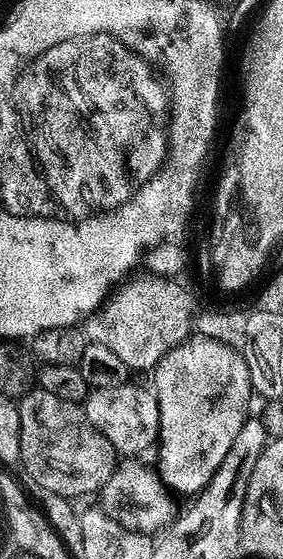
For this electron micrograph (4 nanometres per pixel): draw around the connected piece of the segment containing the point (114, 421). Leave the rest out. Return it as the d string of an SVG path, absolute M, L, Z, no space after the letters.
M129 384L118 388L89 389L82 409L85 416L114 444L117 455L140 456L143 450L157 445L160 437L160 413L156 403L156 395L151 389L143 390L140 386Z

